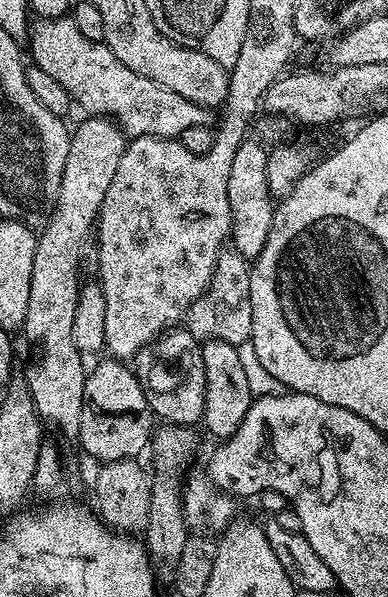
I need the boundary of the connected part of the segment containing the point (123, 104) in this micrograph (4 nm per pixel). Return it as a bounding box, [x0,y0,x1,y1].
[30,16,213,139]

